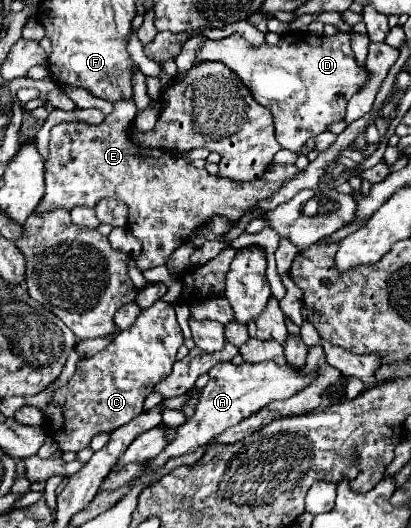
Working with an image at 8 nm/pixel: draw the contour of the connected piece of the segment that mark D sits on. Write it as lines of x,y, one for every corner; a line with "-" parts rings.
289,32
275,46
267,42
253,46
241,34
233,34
197,48
195,64
221,62
235,72
249,86
253,98
271,110
277,142
287,150
299,152
311,136
325,132
333,122
345,118
349,98
367,82
367,70
357,66
349,38
349,32
337,32
329,38

